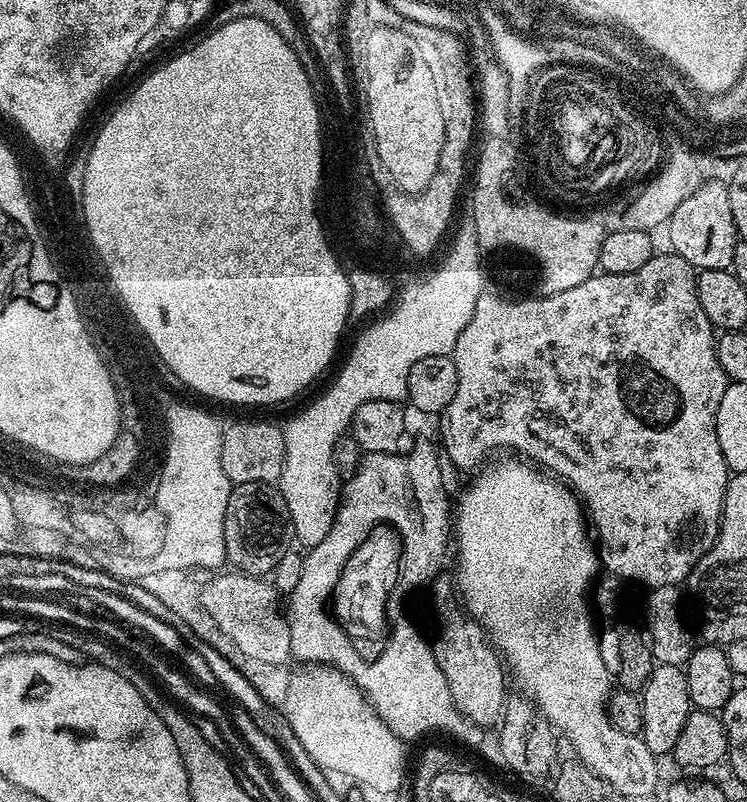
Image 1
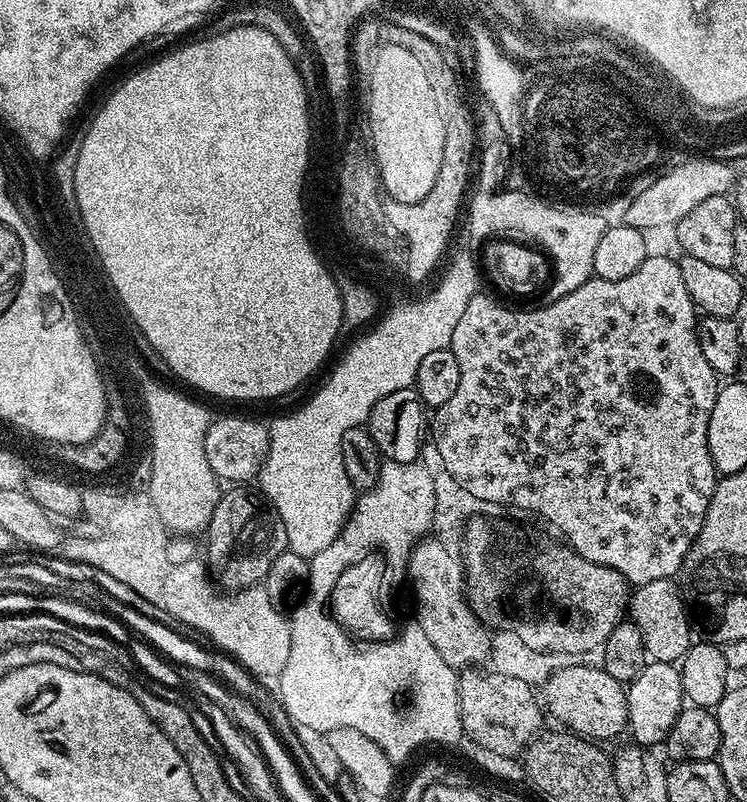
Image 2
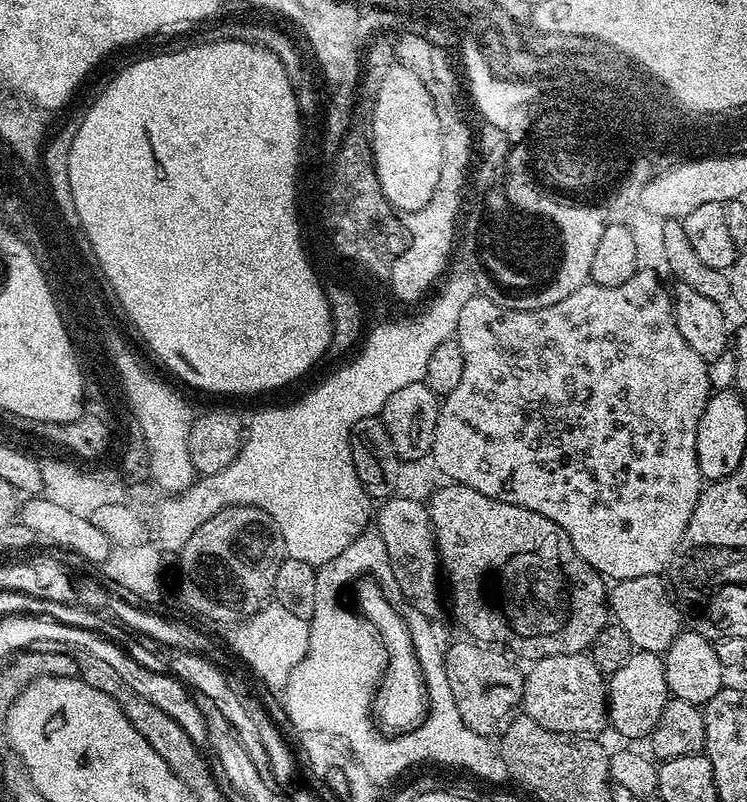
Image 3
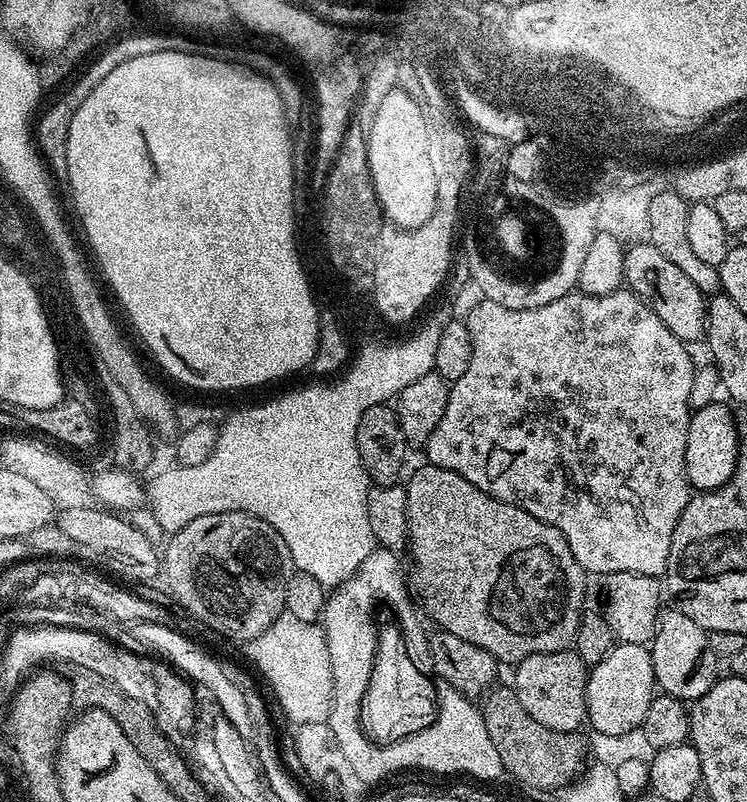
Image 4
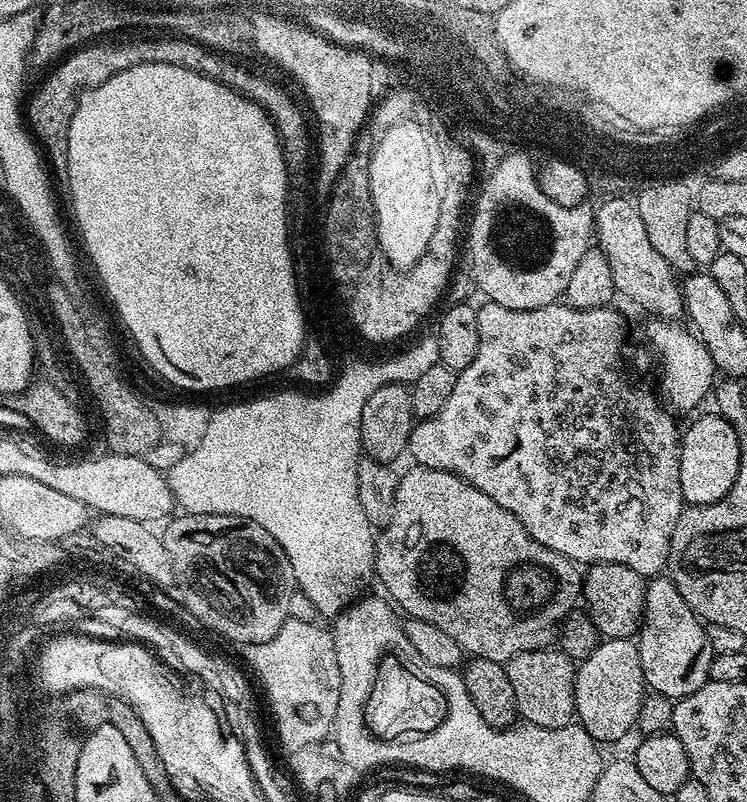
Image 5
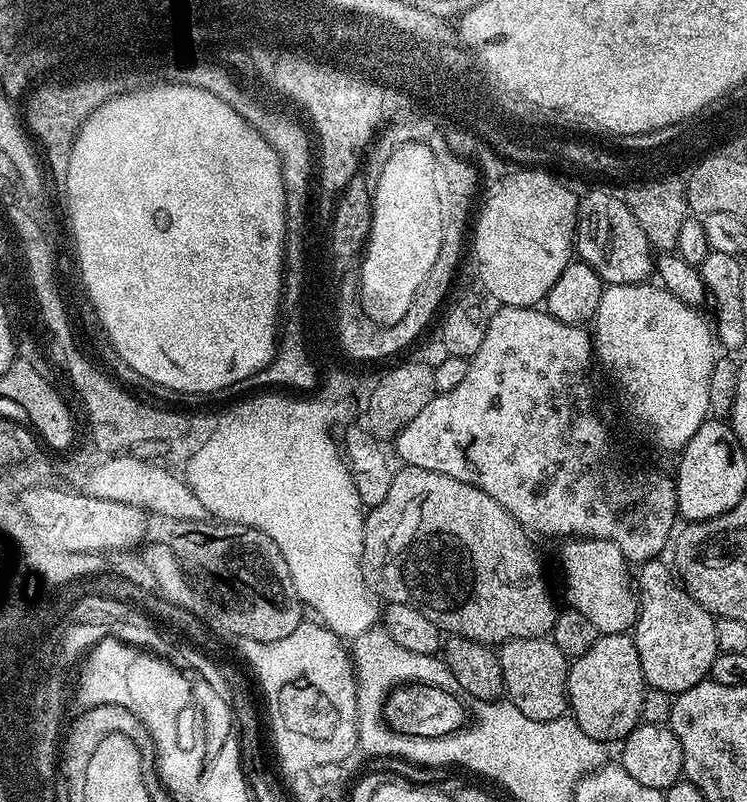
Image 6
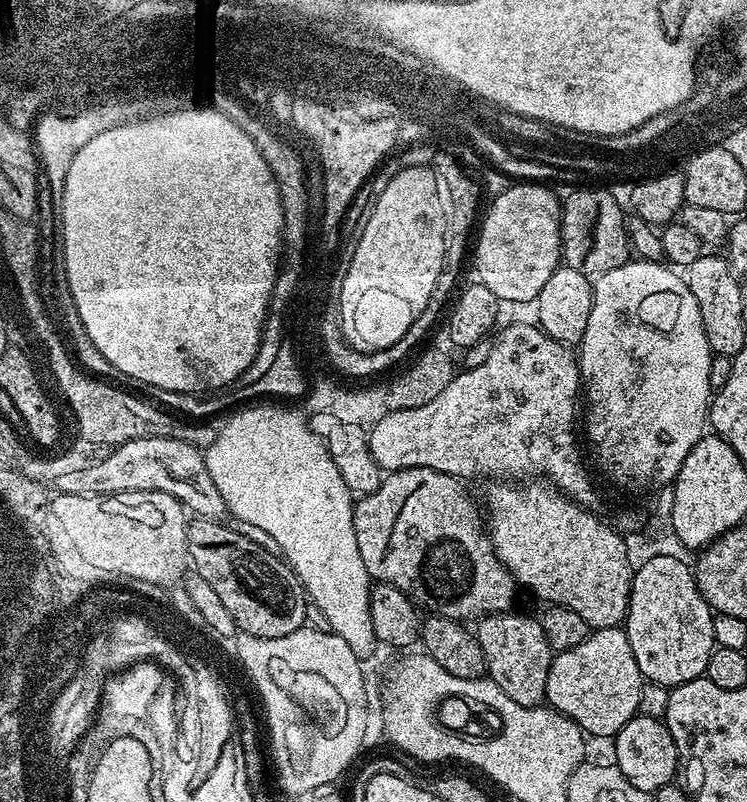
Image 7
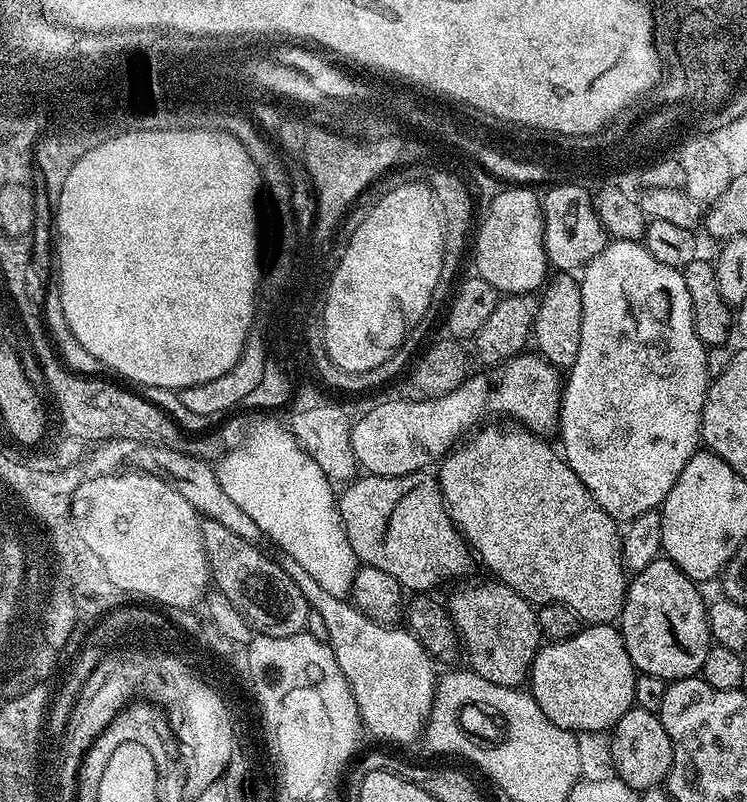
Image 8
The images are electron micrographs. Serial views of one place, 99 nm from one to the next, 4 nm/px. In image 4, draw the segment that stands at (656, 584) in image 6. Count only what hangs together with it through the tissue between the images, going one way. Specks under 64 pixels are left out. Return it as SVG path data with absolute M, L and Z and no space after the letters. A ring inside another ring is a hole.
M675 606L669 608L669 612L668 609L661 611L656 626L656 634L653 636L650 645L656 687L665 696L673 696L679 700L691 702L702 698L702 694L706 694L706 690L710 690L710 686L716 683L718 679L718 673L716 673L718 658L714 654L714 650L708 645L708 633L698 626L698 622L690 622L690 618L686 618L686 614L682 614L680 609Z

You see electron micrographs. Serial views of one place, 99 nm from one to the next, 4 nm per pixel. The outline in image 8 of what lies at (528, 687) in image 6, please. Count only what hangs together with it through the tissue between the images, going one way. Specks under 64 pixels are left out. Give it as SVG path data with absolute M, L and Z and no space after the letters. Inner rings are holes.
M499 582L492 584L468 584L465 588L456 588L452 592L452 597L446 600L448 615L462 637L462 648L466 653L466 660L470 663L471 671L476 672L486 682L494 682L498 686L507 688L520 688L529 679L532 671L532 663L542 647L542 637L540 627L536 621L537 609L528 601L524 600L510 586Z

